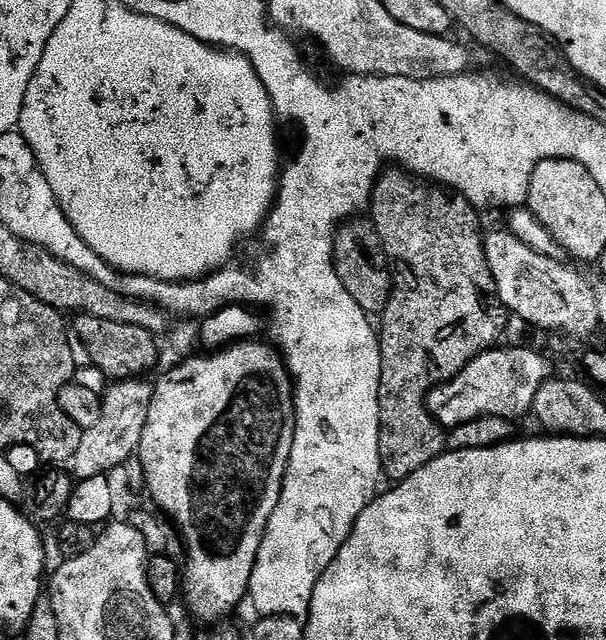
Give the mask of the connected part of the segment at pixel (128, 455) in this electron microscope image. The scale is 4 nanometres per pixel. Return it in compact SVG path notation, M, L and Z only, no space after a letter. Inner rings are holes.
M145 378L118 380L106 387L99 422L82 431L79 450L75 450L71 461L71 472L77 480L113 474L120 464L134 459L143 438L143 426L147 426L147 410L153 397L154 385L147 381Z

